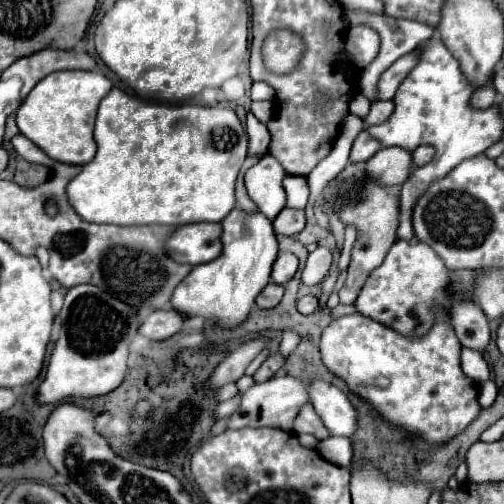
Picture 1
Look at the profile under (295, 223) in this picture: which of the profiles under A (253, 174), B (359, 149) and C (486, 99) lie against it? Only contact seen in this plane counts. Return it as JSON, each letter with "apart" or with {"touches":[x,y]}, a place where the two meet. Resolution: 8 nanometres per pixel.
{"A":{"touches":[277,214]},"B":"apart","C":"apart"}

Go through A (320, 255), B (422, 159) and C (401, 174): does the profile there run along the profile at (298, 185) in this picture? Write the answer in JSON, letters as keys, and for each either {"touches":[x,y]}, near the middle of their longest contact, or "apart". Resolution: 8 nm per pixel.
{"A":"apart","B":"apart","C":"apart"}

